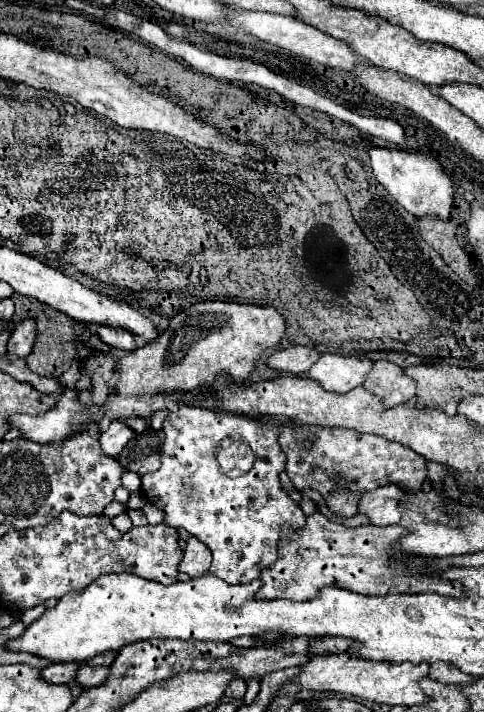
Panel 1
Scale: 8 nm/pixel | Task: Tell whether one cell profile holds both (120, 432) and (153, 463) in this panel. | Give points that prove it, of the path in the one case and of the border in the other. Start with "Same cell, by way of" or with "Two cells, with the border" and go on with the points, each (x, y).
Two cells, with the border (117, 458), (120, 456), (120, 453), (124, 450), (124, 447), (128, 444), (128, 441), (132, 440), (132, 437), (134, 437), (135, 433)

